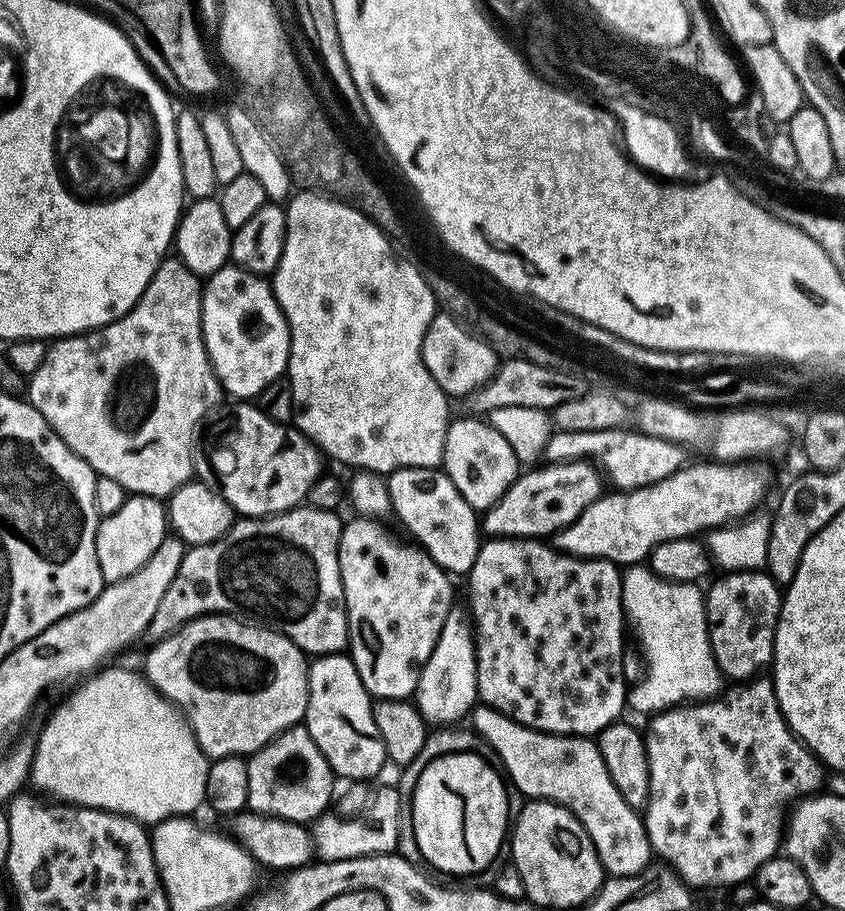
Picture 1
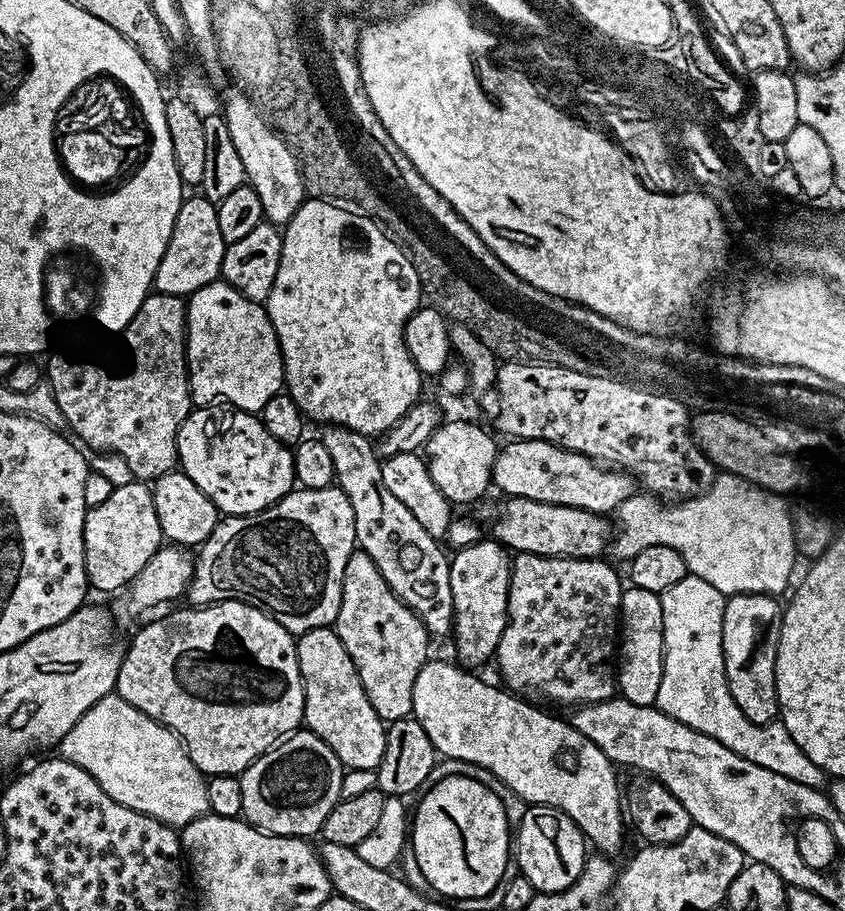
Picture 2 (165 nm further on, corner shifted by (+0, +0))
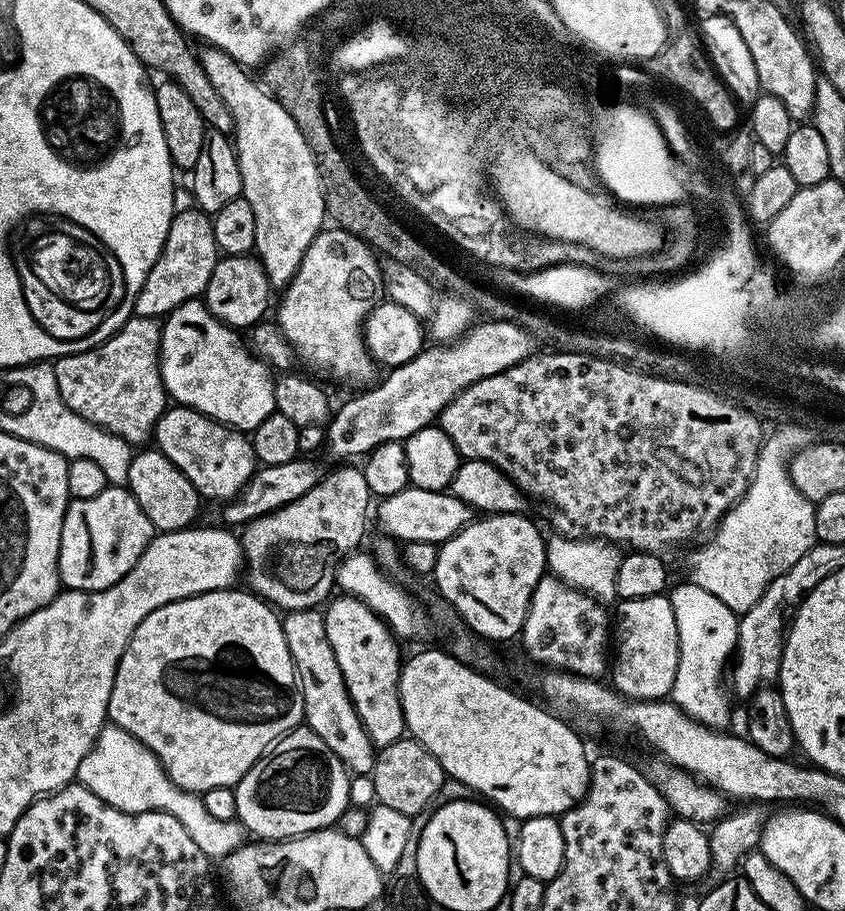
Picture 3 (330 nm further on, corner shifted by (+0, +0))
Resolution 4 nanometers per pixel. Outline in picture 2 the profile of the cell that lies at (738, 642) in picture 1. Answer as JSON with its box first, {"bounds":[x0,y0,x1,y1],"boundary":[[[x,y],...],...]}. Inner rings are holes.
{"bounds":[722,594,782,724],"boundary":[[[742,594],[727,597],[722,618],[722,654],[726,682],[738,710],[755,724],[773,723],[780,715],[776,693],[776,651],[780,641],[782,604],[776,596]]]}

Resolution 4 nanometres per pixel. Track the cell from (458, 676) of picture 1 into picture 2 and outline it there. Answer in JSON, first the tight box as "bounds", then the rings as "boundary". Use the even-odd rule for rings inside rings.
{"bounds":[450,538,512,670],"boundary":[[[481,538],[476,544],[471,544],[465,548],[459,549],[451,557],[450,560],[450,594],[452,595],[452,615],[454,617],[454,641],[456,640],[456,656],[455,659],[459,661],[461,665],[467,666],[469,669],[476,670],[479,664],[484,664],[493,659],[496,655],[496,647],[498,642],[502,638],[504,633],[504,628],[510,622],[510,617],[508,615],[508,587],[512,581],[512,562],[510,559],[509,549],[505,548],[504,545],[496,543],[495,540],[491,538]]]}

